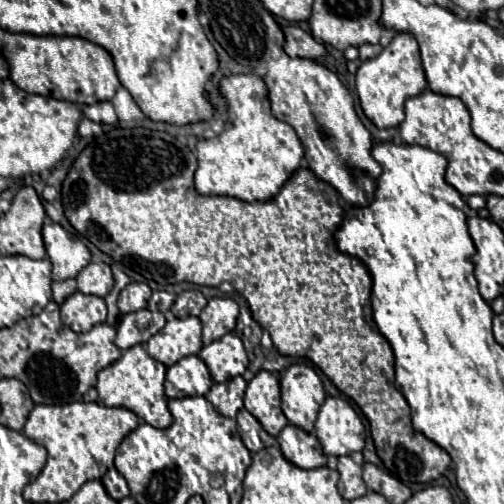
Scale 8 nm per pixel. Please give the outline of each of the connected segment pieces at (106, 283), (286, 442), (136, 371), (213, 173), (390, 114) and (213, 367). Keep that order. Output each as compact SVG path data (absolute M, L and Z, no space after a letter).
M105 262L89 264L75 280L79 284L79 292L91 296L107 296L113 288L113 272Z
M287 424L281 430L277 442L281 454L299 468L321 468L327 462L317 438L293 424Z
M137 344L123 352L123 356L99 372L97 376L97 392L99 402L105 406L121 406L139 416L139 420L155 426L155 428L169 428L173 422L173 416L167 408L167 396L163 392L165 382L165 366L151 358L143 344Z
M225 76L219 82L219 92L227 100L229 126L219 136L197 142L195 190L199 194L233 196L245 202L271 200L301 164L305 156L301 140L287 122L271 114L265 82L259 76Z
M397 34L377 58L365 60L359 66L355 88L365 116L377 128L397 128L405 120L405 112L403 112L405 100L419 96L427 88L427 78L421 64L417 40L411 34Z
M225 334L223 338L203 346L199 358L207 364L215 382L227 382L229 378L241 376L249 364L243 342L235 334Z

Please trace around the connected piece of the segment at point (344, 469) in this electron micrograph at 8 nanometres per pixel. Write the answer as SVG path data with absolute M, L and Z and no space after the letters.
M341 456L339 464L337 464L337 472L339 472L339 494L345 500L355 500L359 496L363 496L367 492L367 486L361 478L363 468L357 466L351 456Z

